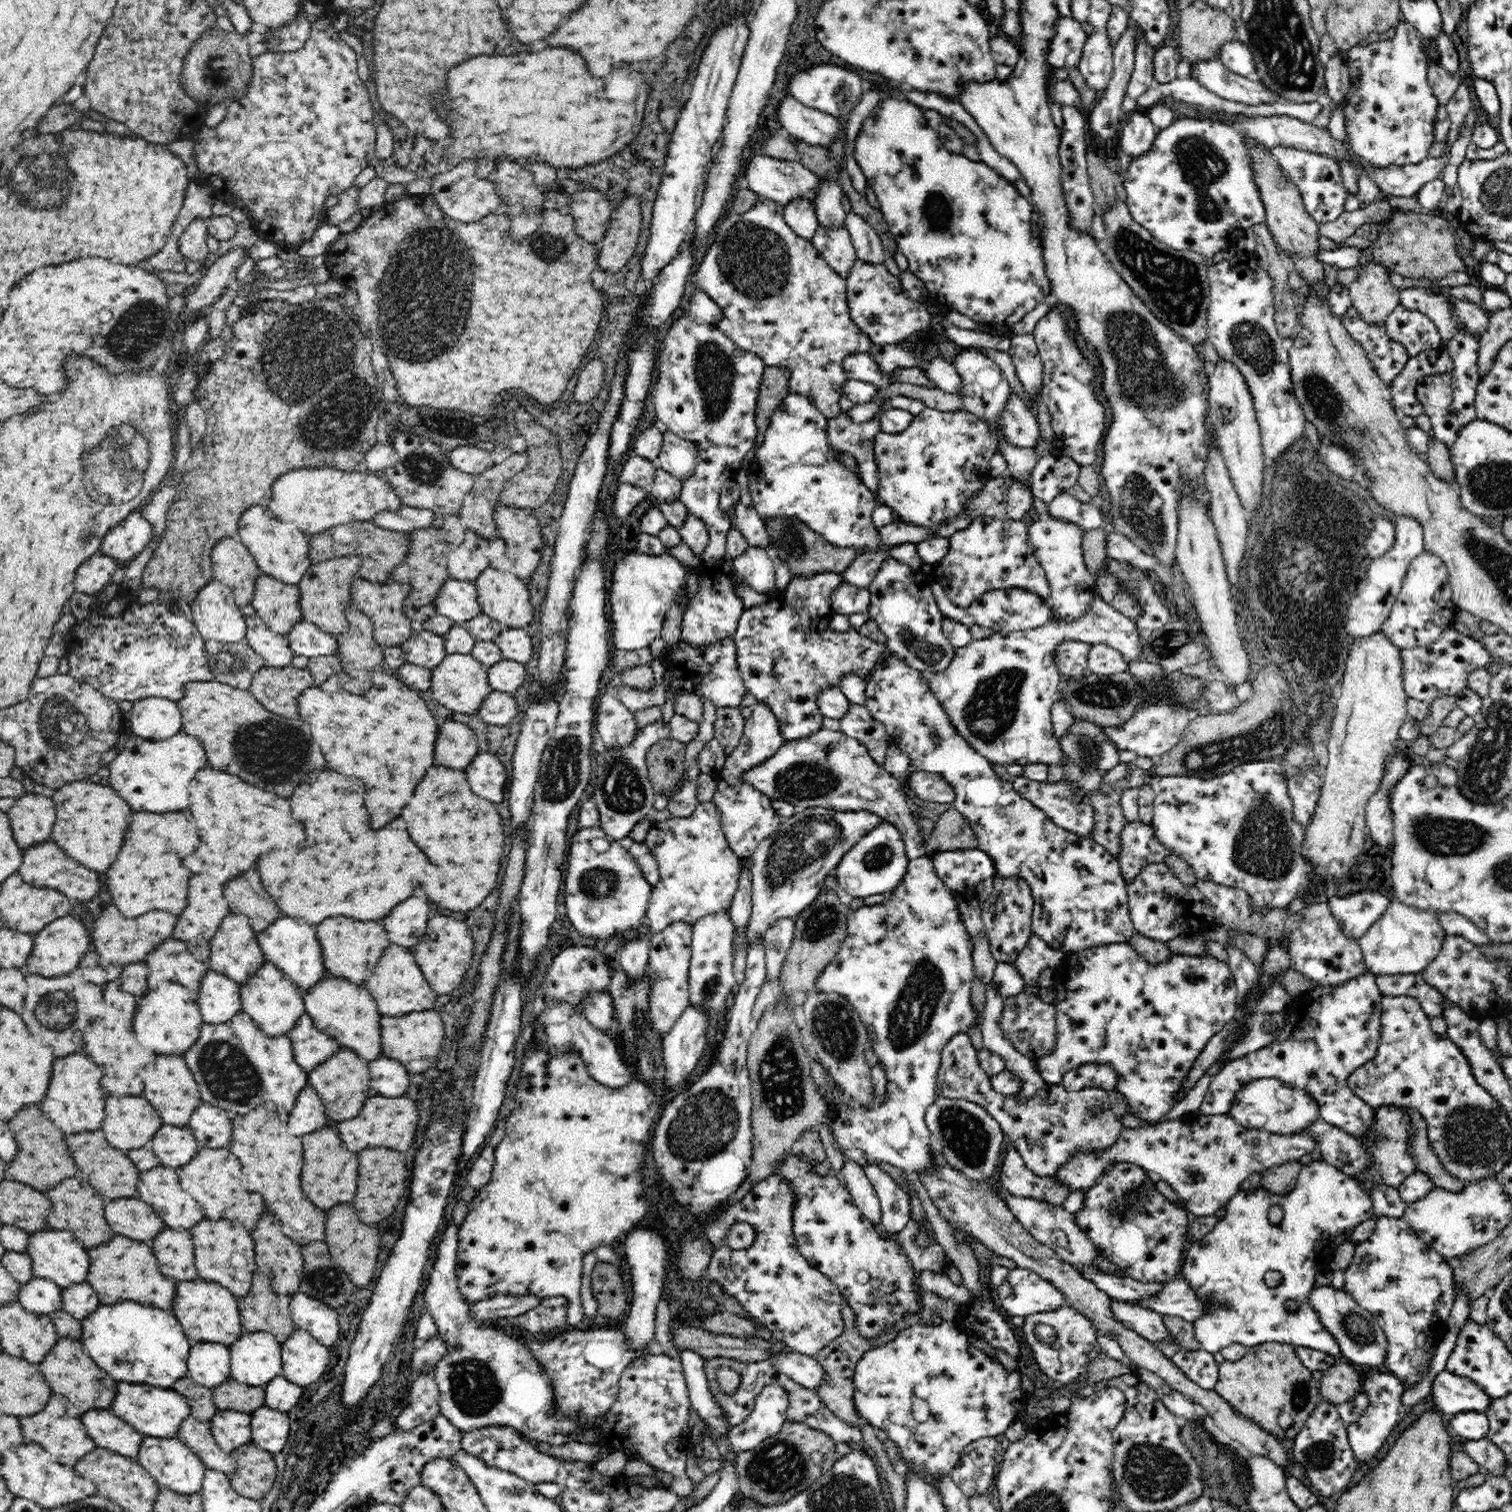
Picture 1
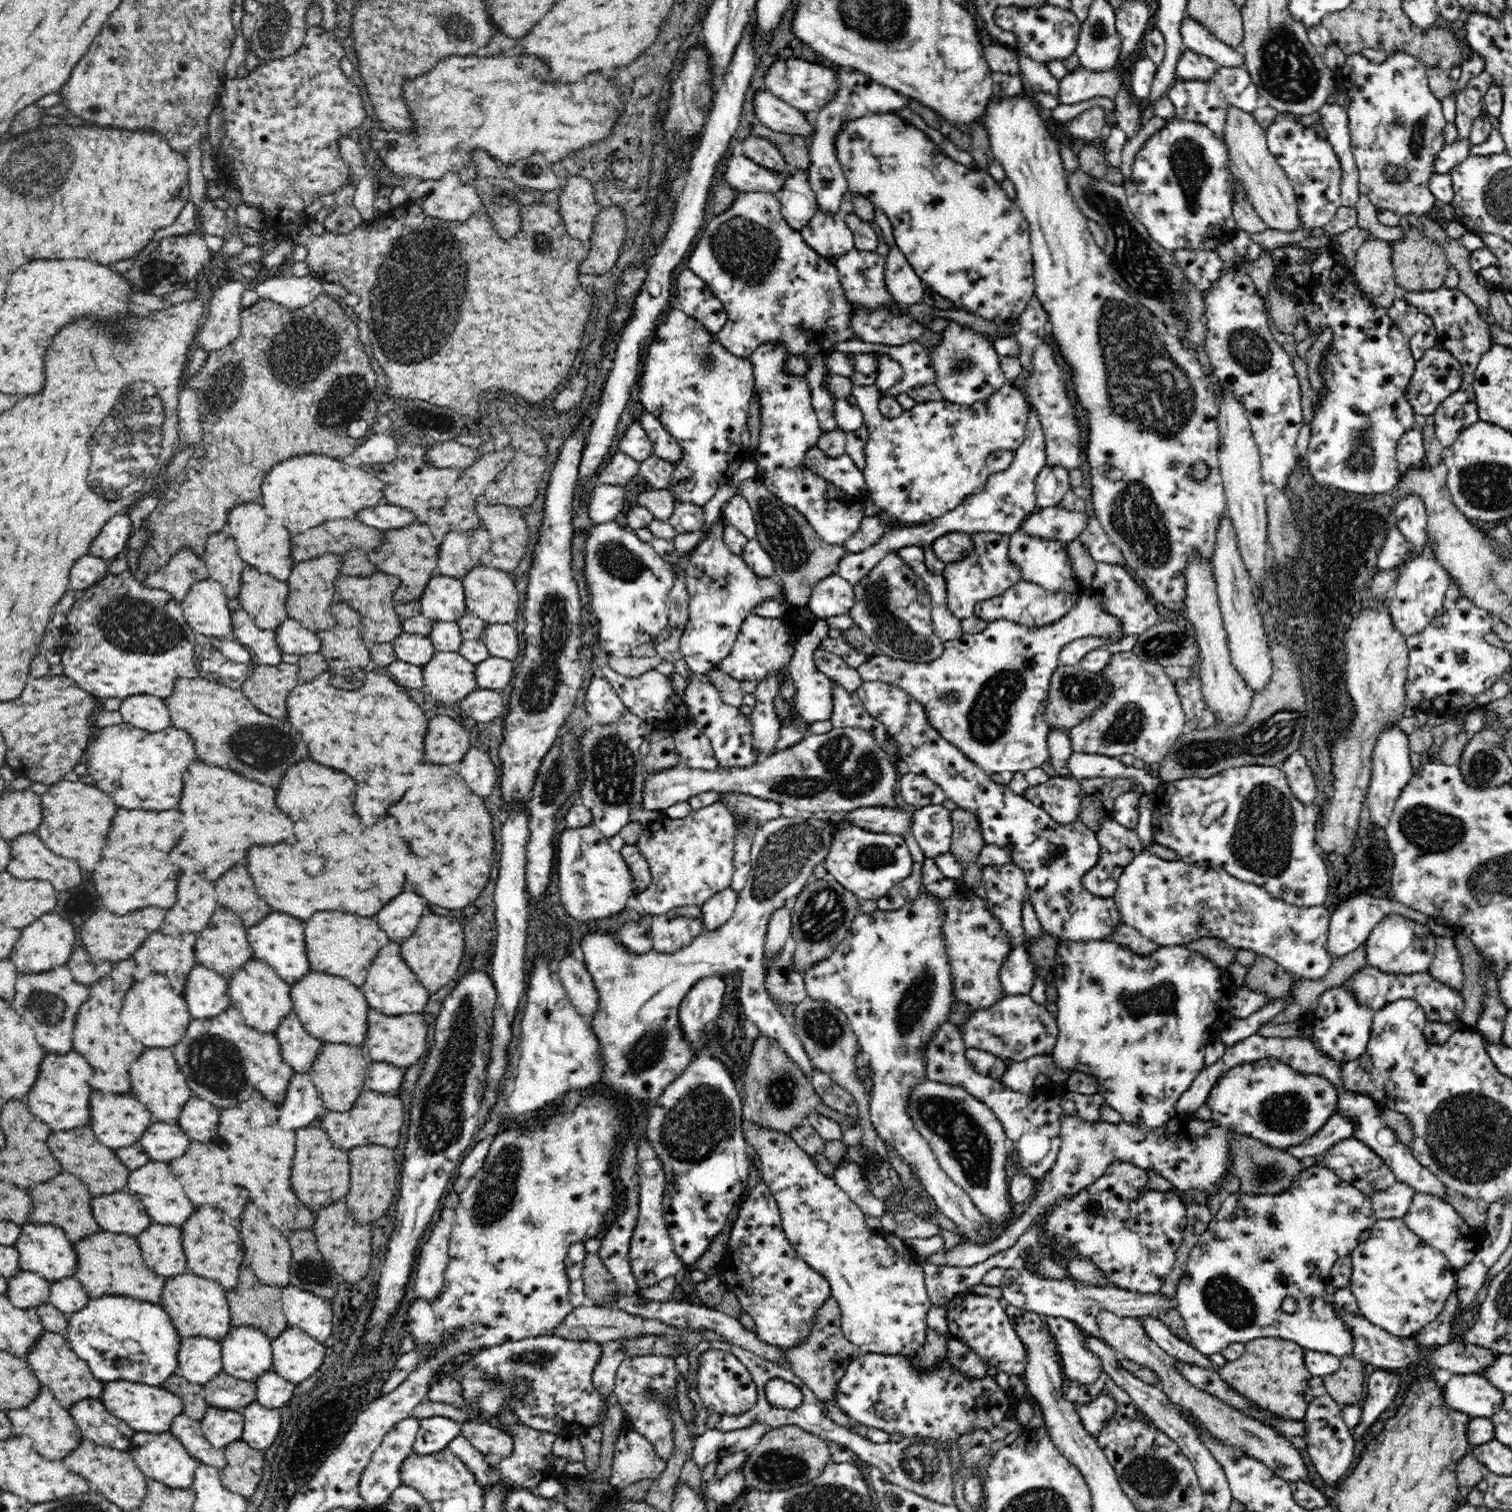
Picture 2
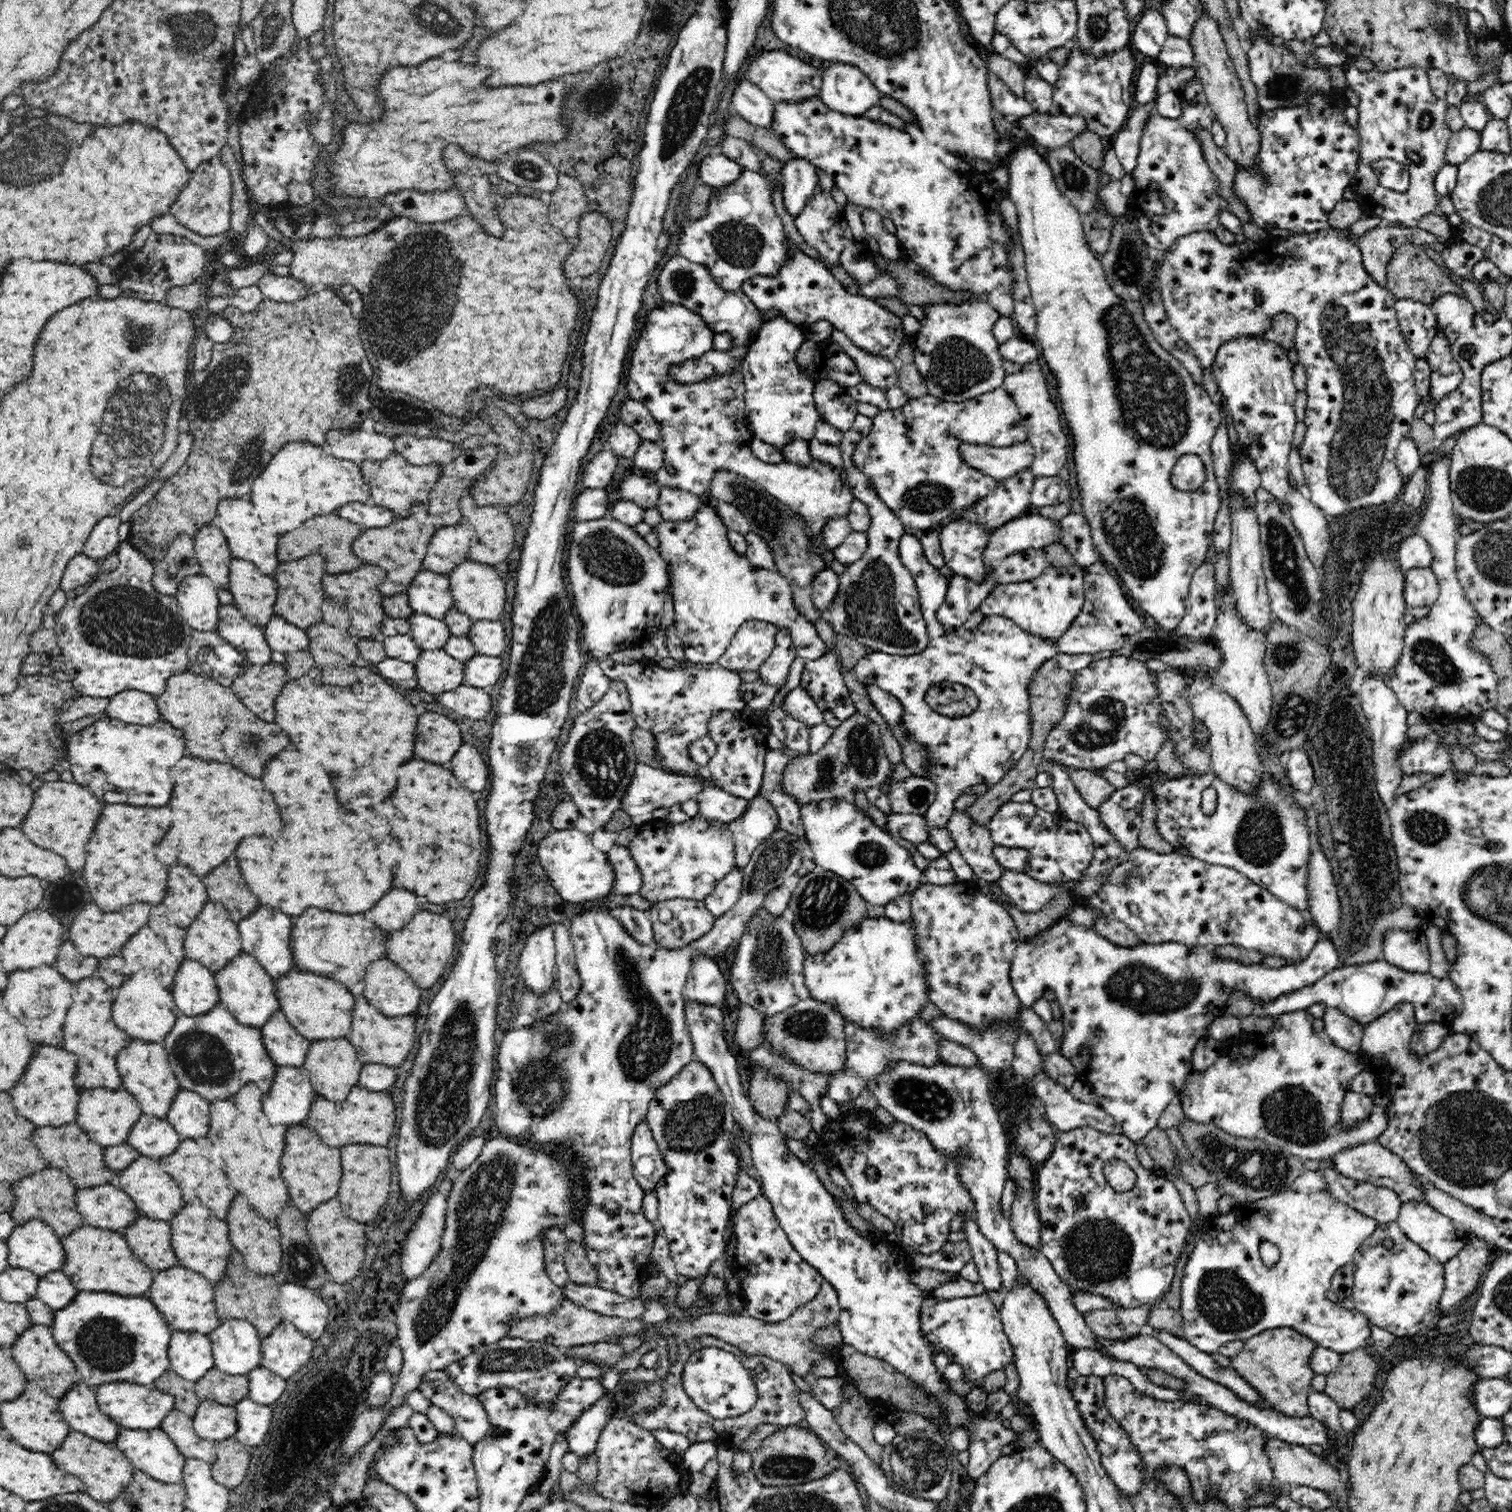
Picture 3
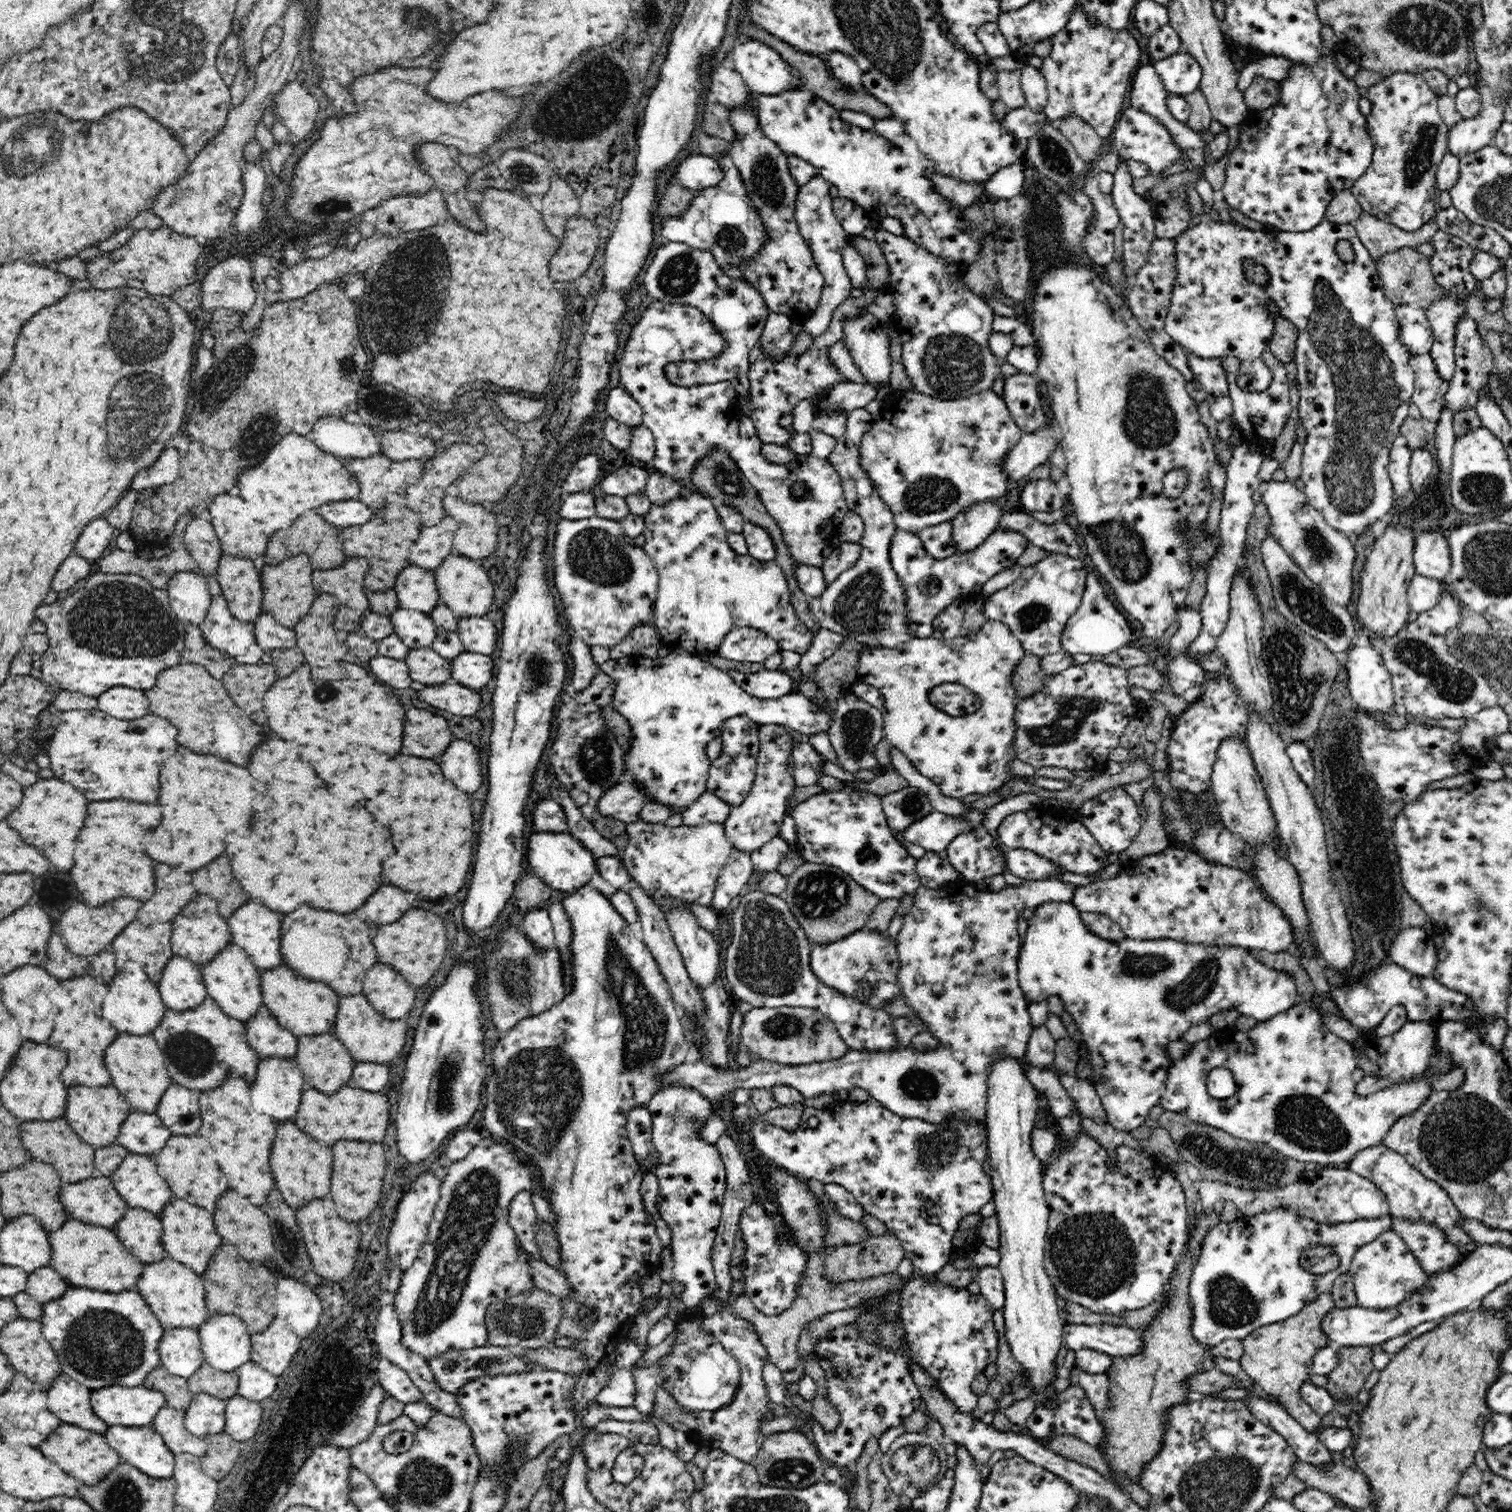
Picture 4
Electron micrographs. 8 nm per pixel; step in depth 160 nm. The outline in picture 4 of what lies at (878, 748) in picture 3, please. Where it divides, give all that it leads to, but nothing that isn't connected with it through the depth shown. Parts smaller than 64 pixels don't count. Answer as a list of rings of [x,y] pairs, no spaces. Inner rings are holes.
[[[850,691],[837,698],[834,705],[828,736],[836,751],[836,766],[840,766],[852,774],[860,772],[860,770],[872,770],[875,774],[879,774],[880,766],[878,766],[874,750],[884,737],[881,710],[876,706],[870,706],[870,703]]]

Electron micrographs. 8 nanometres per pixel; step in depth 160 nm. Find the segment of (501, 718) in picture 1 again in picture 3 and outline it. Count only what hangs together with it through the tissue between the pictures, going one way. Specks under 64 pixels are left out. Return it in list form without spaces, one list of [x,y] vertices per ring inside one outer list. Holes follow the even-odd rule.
[[[470,685],[456,686],[454,690],[443,691],[435,698],[454,712],[472,720],[482,720],[492,710],[492,698],[488,690]]]

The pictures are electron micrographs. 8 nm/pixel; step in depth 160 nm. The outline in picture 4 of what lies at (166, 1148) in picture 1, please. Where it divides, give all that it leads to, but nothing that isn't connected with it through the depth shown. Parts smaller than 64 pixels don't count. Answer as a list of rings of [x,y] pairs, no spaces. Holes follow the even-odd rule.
[[[133,1110],[120,1126],[117,1144],[130,1153],[150,1155],[166,1146],[171,1136],[156,1113]]]

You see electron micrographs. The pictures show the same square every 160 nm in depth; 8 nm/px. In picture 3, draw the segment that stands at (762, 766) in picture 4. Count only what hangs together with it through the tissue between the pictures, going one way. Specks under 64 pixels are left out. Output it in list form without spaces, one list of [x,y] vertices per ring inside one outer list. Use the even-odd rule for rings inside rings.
[[[754,796],[743,816],[729,823],[735,844],[735,866],[744,871],[755,848],[778,828],[779,817],[775,808],[763,796]]]

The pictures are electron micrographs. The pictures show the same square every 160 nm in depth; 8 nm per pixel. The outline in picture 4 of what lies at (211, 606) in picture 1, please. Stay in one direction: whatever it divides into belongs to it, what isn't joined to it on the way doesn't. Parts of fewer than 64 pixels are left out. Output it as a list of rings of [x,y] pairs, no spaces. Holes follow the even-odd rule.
[[[180,571],[168,583],[166,594],[170,610],[184,624],[198,625],[206,615],[211,595],[205,577],[192,571]]]

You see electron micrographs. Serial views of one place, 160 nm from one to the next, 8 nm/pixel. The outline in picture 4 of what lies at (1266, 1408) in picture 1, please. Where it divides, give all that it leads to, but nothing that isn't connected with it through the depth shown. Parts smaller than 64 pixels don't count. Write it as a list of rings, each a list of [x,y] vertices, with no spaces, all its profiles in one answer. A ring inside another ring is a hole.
[[[1326,1292],[1307,1303],[1298,1314],[1291,1315],[1282,1322],[1257,1328],[1242,1340],[1243,1355],[1239,1358],[1242,1373],[1250,1377],[1263,1392],[1279,1400],[1279,1404],[1288,1411],[1288,1414],[1291,1414],[1309,1433],[1320,1427],[1322,1416],[1317,1415],[1310,1405],[1302,1400],[1299,1390],[1312,1375],[1312,1358],[1318,1350],[1327,1345],[1329,1337],[1325,1334],[1322,1322],[1334,1307],[1335,1302],[1331,1293]]]

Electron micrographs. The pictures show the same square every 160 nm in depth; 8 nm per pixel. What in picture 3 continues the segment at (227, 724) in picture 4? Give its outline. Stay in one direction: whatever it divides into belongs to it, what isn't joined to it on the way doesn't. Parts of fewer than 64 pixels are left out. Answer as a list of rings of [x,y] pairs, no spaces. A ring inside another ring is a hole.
[[[182,671],[166,679],[164,694],[155,697],[162,720],[183,732],[186,752],[194,757],[230,762],[246,770],[252,778],[262,778],[266,762],[290,746],[290,738],[276,724],[256,717],[239,700],[232,687],[222,686],[214,679]]]

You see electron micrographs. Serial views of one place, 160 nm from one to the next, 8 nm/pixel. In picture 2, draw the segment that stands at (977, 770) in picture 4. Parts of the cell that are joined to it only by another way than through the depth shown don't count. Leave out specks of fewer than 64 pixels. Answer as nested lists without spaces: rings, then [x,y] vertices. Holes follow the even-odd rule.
[[[1083,590],[1081,600],[1074,604],[1060,620],[1043,627],[1028,627],[1006,619],[991,619],[980,634],[962,633],[954,639],[942,642],[943,654],[930,663],[906,662],[890,656],[875,653],[869,656],[866,663],[857,668],[863,682],[882,681],[902,689],[906,696],[917,702],[926,712],[927,722],[939,734],[966,756],[971,764],[983,772],[999,773],[1009,776],[1018,771],[1038,768],[1044,762],[1050,762],[1048,753],[1048,736],[1046,720],[1043,720],[1044,704],[1047,698],[1047,687],[1050,676],[1059,666],[1062,648],[1076,638],[1095,636],[1105,638],[1109,644],[1116,644],[1122,639],[1120,621],[1102,607],[1092,592]],[[928,805],[916,809],[911,820],[911,835],[917,840],[925,858],[934,858],[949,851],[951,838],[956,833],[953,828],[950,810],[944,805]]]

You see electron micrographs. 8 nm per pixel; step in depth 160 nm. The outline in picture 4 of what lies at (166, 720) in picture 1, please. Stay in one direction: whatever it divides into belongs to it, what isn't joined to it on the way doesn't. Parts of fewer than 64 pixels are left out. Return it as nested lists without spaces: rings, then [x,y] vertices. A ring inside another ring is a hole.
[[[112,686],[98,696],[98,709],[114,718],[136,719],[150,713],[143,690]]]

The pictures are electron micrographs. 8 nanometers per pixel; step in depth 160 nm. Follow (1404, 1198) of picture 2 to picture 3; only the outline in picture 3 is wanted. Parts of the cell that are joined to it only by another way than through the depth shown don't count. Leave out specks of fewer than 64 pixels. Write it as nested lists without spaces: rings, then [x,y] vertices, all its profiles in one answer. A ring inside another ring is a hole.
[[[1332,1166],[1321,1168],[1327,1194],[1342,1206],[1358,1210],[1379,1223],[1396,1221],[1402,1201],[1392,1189],[1350,1178]]]

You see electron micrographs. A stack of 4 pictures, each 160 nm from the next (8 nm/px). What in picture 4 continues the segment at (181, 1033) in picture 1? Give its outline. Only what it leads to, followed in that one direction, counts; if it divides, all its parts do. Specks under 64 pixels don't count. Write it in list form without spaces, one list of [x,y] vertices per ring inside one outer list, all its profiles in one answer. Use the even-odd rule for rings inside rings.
[[[124,962],[122,969],[108,984],[109,990],[103,998],[101,1012],[103,1018],[120,1032],[132,1035],[151,1035],[152,1031],[162,1023],[167,1007],[163,1005],[157,984],[142,970],[138,962]]]

